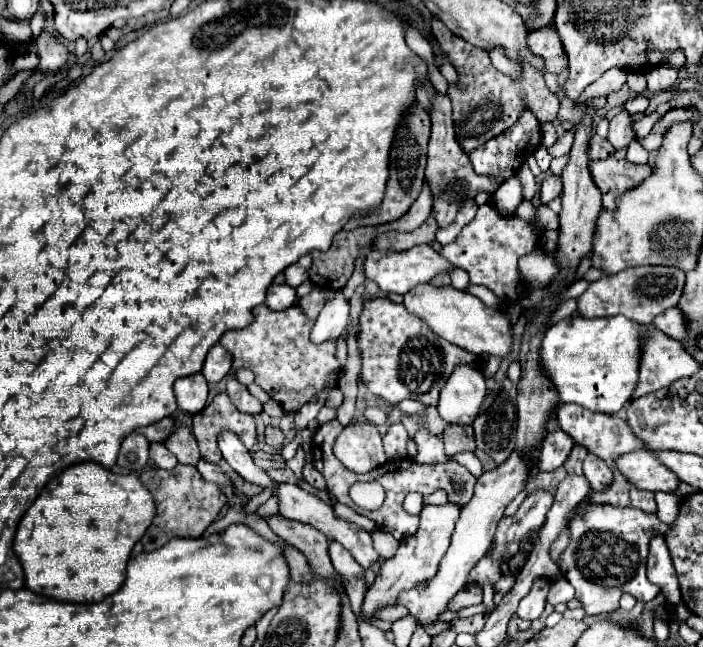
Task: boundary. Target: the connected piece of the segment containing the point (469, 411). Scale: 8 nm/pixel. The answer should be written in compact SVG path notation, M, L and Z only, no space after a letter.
M460 366L440 392L438 412L450 424L474 424L486 398L486 382L480 370Z

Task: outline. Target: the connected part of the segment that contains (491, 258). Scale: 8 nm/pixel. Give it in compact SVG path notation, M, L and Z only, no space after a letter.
M490 204L478 208L476 218L458 234L458 238L442 246L440 254L470 274L470 284L482 284L490 288L502 302L514 302L522 294L518 258L532 252L538 246L538 236L532 234L532 226L516 216L500 216Z

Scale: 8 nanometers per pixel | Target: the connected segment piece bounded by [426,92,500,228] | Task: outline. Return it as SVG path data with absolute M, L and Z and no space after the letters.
M436 92L436 96L432 98L432 108L430 108L430 118L432 118L432 134L430 134L430 142L428 142L428 166L426 166L426 180L432 188L432 196L434 196L434 210L432 216L436 216L438 226L448 226L456 212L458 206L470 198L468 190L488 190L490 194L498 190L498 178L496 176L478 176L468 160L468 154L462 150L462 146L456 140L456 132L454 132L454 120L452 120L452 106L450 106L450 98L446 94Z

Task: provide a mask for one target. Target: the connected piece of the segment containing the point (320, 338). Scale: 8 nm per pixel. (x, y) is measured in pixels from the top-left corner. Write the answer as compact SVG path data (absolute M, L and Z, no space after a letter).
M336 292L332 300L326 302L322 312L316 318L312 328L312 342L326 342L330 338L338 338L350 324L350 302L342 292Z

